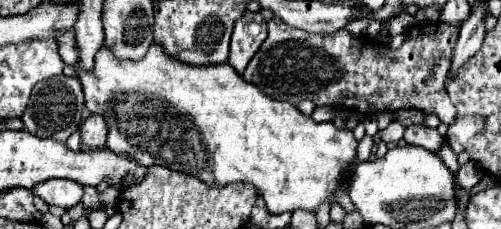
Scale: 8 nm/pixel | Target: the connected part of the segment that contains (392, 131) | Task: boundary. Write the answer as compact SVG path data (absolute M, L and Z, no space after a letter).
M392 122L388 128L384 128L382 132L380 132L380 138L386 142L386 144L392 144L392 142L400 142L402 140L402 136L404 136L404 126L400 124L400 122Z

